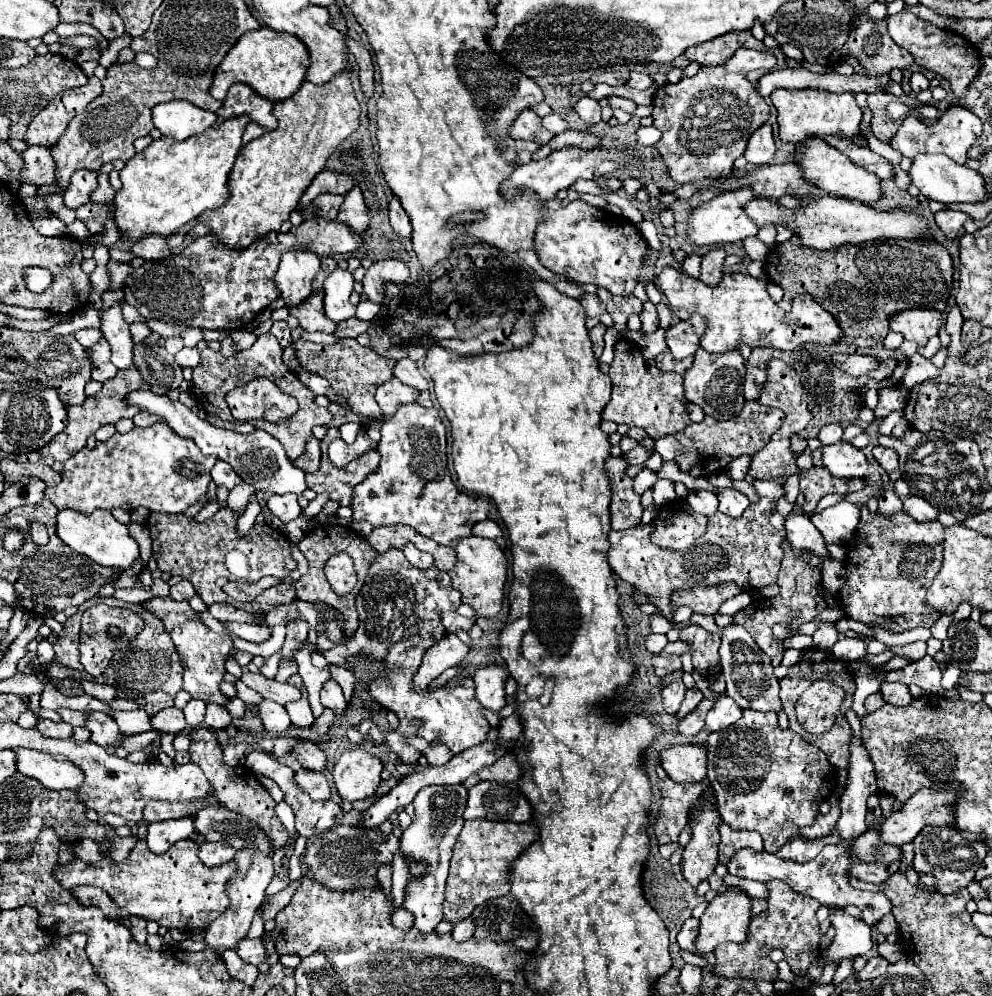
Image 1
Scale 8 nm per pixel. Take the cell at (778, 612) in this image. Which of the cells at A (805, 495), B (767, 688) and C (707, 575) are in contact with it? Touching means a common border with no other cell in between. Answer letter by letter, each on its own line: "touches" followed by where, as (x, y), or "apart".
A: apart
B: touches (756, 642)
C: touches (782, 549)

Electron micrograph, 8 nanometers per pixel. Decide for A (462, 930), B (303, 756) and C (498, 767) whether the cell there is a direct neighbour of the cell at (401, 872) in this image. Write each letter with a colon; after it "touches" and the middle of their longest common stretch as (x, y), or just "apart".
A: apart
B: apart
C: apart

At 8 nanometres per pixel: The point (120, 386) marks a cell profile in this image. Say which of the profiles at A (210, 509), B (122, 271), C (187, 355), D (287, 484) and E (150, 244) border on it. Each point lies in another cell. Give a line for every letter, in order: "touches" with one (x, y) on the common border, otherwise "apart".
A: apart
B: apart
C: apart
D: touches (129, 404)
E: apart

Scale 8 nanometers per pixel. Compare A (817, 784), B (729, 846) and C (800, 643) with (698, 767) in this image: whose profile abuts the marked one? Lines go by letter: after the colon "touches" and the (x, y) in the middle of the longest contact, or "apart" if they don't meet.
A: touches (707, 762)
B: apart
C: apart

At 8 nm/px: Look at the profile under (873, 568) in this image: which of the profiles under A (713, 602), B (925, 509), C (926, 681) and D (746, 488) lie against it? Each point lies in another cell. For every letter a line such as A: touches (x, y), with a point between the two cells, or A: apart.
A: apart
B: touches (916, 519)
C: apart
D: apart

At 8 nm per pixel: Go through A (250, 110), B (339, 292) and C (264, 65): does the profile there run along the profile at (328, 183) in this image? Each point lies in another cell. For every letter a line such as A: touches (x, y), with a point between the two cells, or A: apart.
A: apart
B: apart
C: apart

